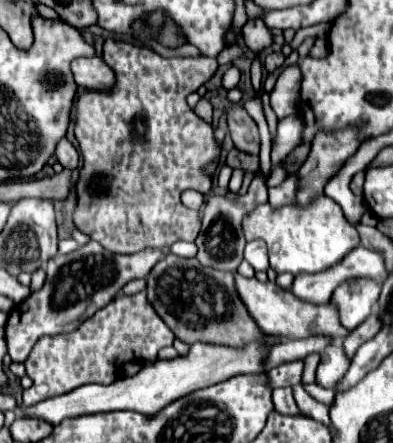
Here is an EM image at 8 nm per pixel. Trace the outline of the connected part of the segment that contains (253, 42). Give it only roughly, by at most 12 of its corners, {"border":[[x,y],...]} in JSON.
{"border":[[262,19],[242,27],[246,47],[254,53],[272,45]]}

